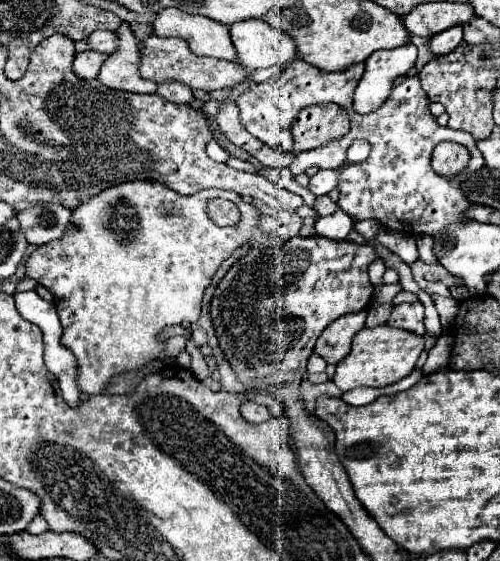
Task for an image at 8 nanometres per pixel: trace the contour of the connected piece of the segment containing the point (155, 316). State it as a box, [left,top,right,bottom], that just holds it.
[26,181,270,395]

